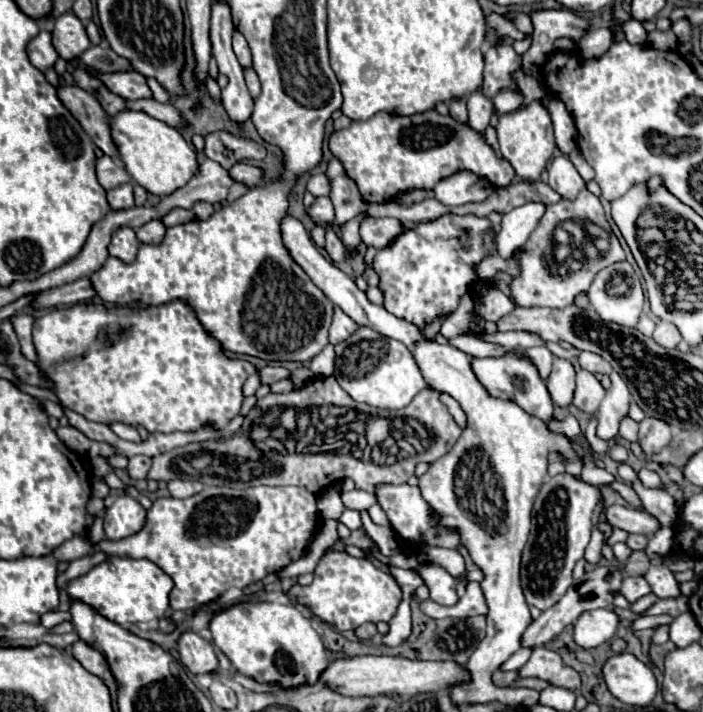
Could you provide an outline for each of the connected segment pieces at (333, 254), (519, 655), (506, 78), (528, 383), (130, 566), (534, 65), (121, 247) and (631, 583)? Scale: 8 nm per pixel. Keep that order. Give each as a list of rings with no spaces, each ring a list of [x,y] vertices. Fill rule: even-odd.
[[[326,224],[326,246],[324,248],[326,248],[326,252],[330,254],[330,258],[334,262],[338,262],[338,260],[344,258],[344,246],[342,246],[340,238],[336,236],[332,224]]]
[[[522,646],[516,654],[512,654],[512,656],[502,664],[502,670],[518,670],[518,668],[522,668],[522,666],[528,662],[530,654],[532,654],[532,648]]]
[[[494,46],[488,48],[484,54],[484,94],[494,98],[496,92],[504,86],[516,88],[510,74],[520,68],[520,56],[514,52],[512,46]]]
[[[510,350],[508,354],[500,358],[472,358],[472,372],[480,380],[480,384],[488,390],[490,396],[500,398],[500,400],[512,400],[522,410],[526,410],[528,414],[544,422],[550,422],[554,418],[554,402],[548,394],[544,380],[540,378],[532,360],[526,356],[520,356],[518,350]]]
[[[110,556],[104,564],[98,564],[88,574],[70,580],[66,584],[66,592],[70,594],[72,600],[86,602],[104,618],[116,624],[140,624],[140,622],[152,622],[166,614],[168,594],[172,586],[174,586],[172,578],[166,576],[150,560]]]
[[[540,10],[532,14],[534,24],[534,40],[528,52],[522,56],[522,68],[538,72],[548,54],[552,52],[552,44],[558,38],[570,38],[578,42],[590,28],[588,20],[578,16],[572,10]]]
[[[124,226],[124,228],[118,228],[114,232],[112,242],[108,246],[108,252],[110,252],[110,256],[116,256],[116,258],[120,258],[124,262],[132,262],[136,258],[138,246],[140,246],[140,242],[138,242],[134,230]]]
[[[624,578],[624,584],[622,584],[622,588],[620,588],[620,594],[632,604],[632,602],[636,602],[638,598],[642,598],[642,596],[646,596],[646,594],[650,594],[652,592],[652,588],[648,588],[648,582],[644,580],[644,578]]]

